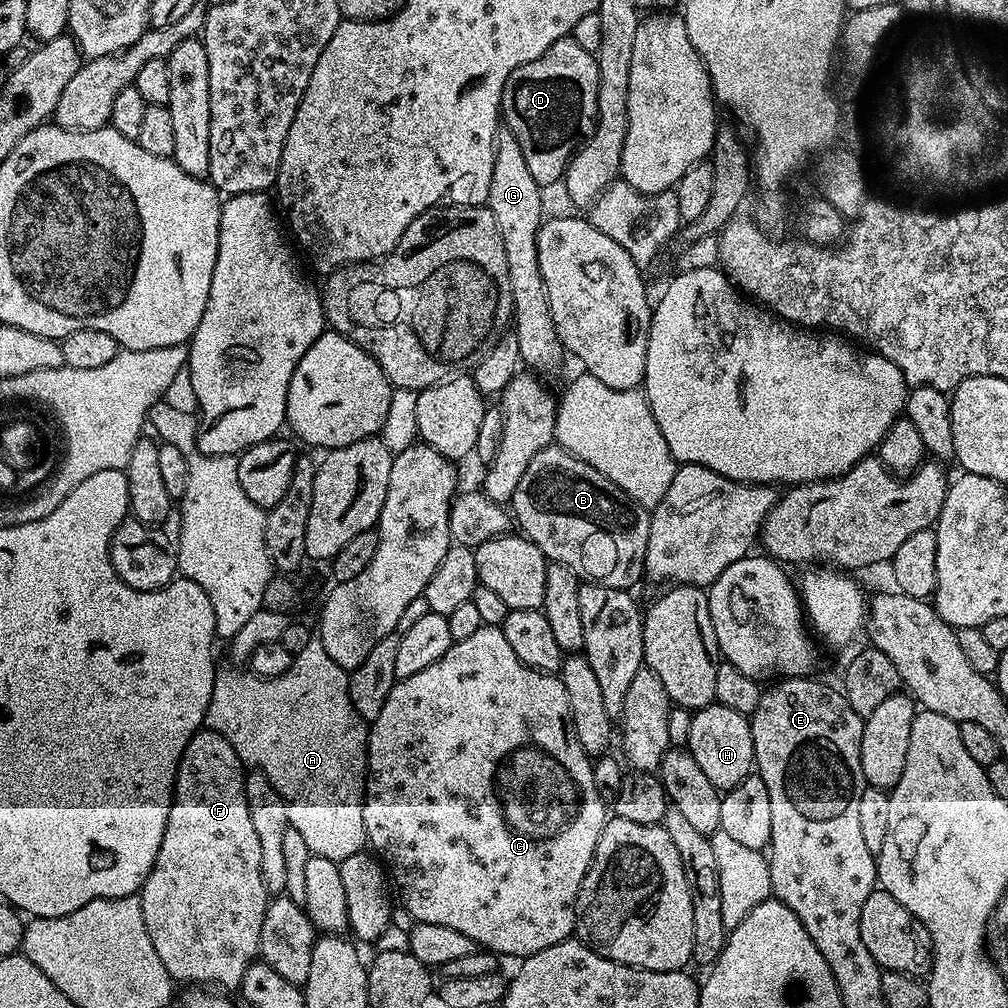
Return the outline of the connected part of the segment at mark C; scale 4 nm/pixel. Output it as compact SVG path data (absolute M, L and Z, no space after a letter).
M485 626L480 628L471 638L455 641L450 646L450 650L446 650L446 654L442 654L442 658L438 658L438 662L430 662L430 666L426 666L426 670L418 670L418 674L410 674L410 678L397 680L396 685L390 690L390 698L386 698L386 706L382 706L382 714L378 714L378 718L371 721L368 729L368 777L364 793L362 822L366 826L366 841L370 845L371 851L386 865L387 871L398 889L399 903L400 900L404 903L405 910L413 916L411 919L415 923L450 926L450 930L458 930L458 934L466 934L466 938L473 940L481 949L499 954L501 957L503 957L502 955L516 956L515 958L538 954L538 950L546 950L548 946L554 946L558 942L569 939L577 931L576 899L580 896L580 887L586 878L588 867L592 865L592 859L598 846L598 838L604 829L606 801L598 794L598 786L594 786L593 761L582 750L582 746L572 729L571 719L570 702L566 698L566 686L560 681L559 675L539 672L523 664L518 658L518 654L514 654L510 642L506 642L506 634L503 627L500 626Z

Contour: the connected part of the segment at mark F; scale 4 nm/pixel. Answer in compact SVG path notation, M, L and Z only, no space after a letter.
M201 730L192 735L176 771L176 790L172 793L172 805L168 811L168 821L162 846L158 850L158 858L154 862L152 873L148 875L138 893L142 902L142 918L146 918L146 930L150 930L150 942L154 942L154 950L158 950L158 958L162 958L162 966L166 966L173 981L180 983L181 980L182 983L188 984L184 986L215 986L220 990L239 989L248 968L257 963L260 956L262 924L266 918L270 893L262 878L262 845L258 842L258 830L254 830L254 822L250 822L250 806L244 789L245 775L246 765L238 758L234 746L230 746L230 742L222 738L222 734L215 730Z

